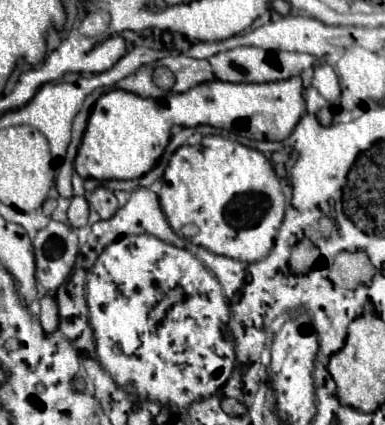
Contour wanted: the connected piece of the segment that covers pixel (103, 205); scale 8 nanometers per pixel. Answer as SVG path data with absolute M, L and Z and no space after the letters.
M98 186L94 192L88 192L88 204L98 212L100 218L112 218L114 212L118 210L118 200L112 190Z

